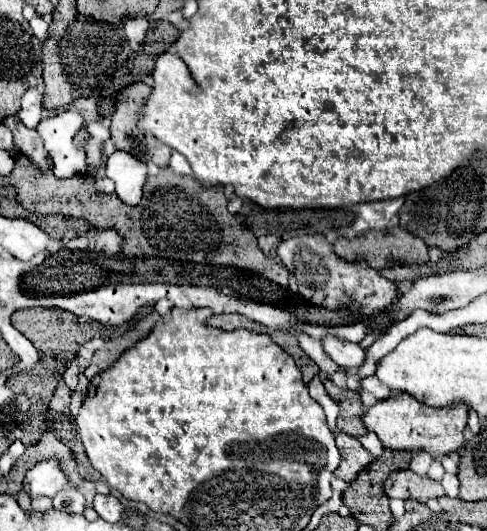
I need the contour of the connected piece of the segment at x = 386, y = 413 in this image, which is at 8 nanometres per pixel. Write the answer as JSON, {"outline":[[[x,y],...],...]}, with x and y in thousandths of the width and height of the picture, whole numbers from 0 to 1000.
{"outline":[[[811,742],[791,753],[774,753],[745,783],[754,810],[770,814],[791,844],[803,847],[877,847],[889,863],[938,851],[951,844],[951,810],[959,798],[959,765],[930,757],[914,768],[869,765],[840,742]]]}

